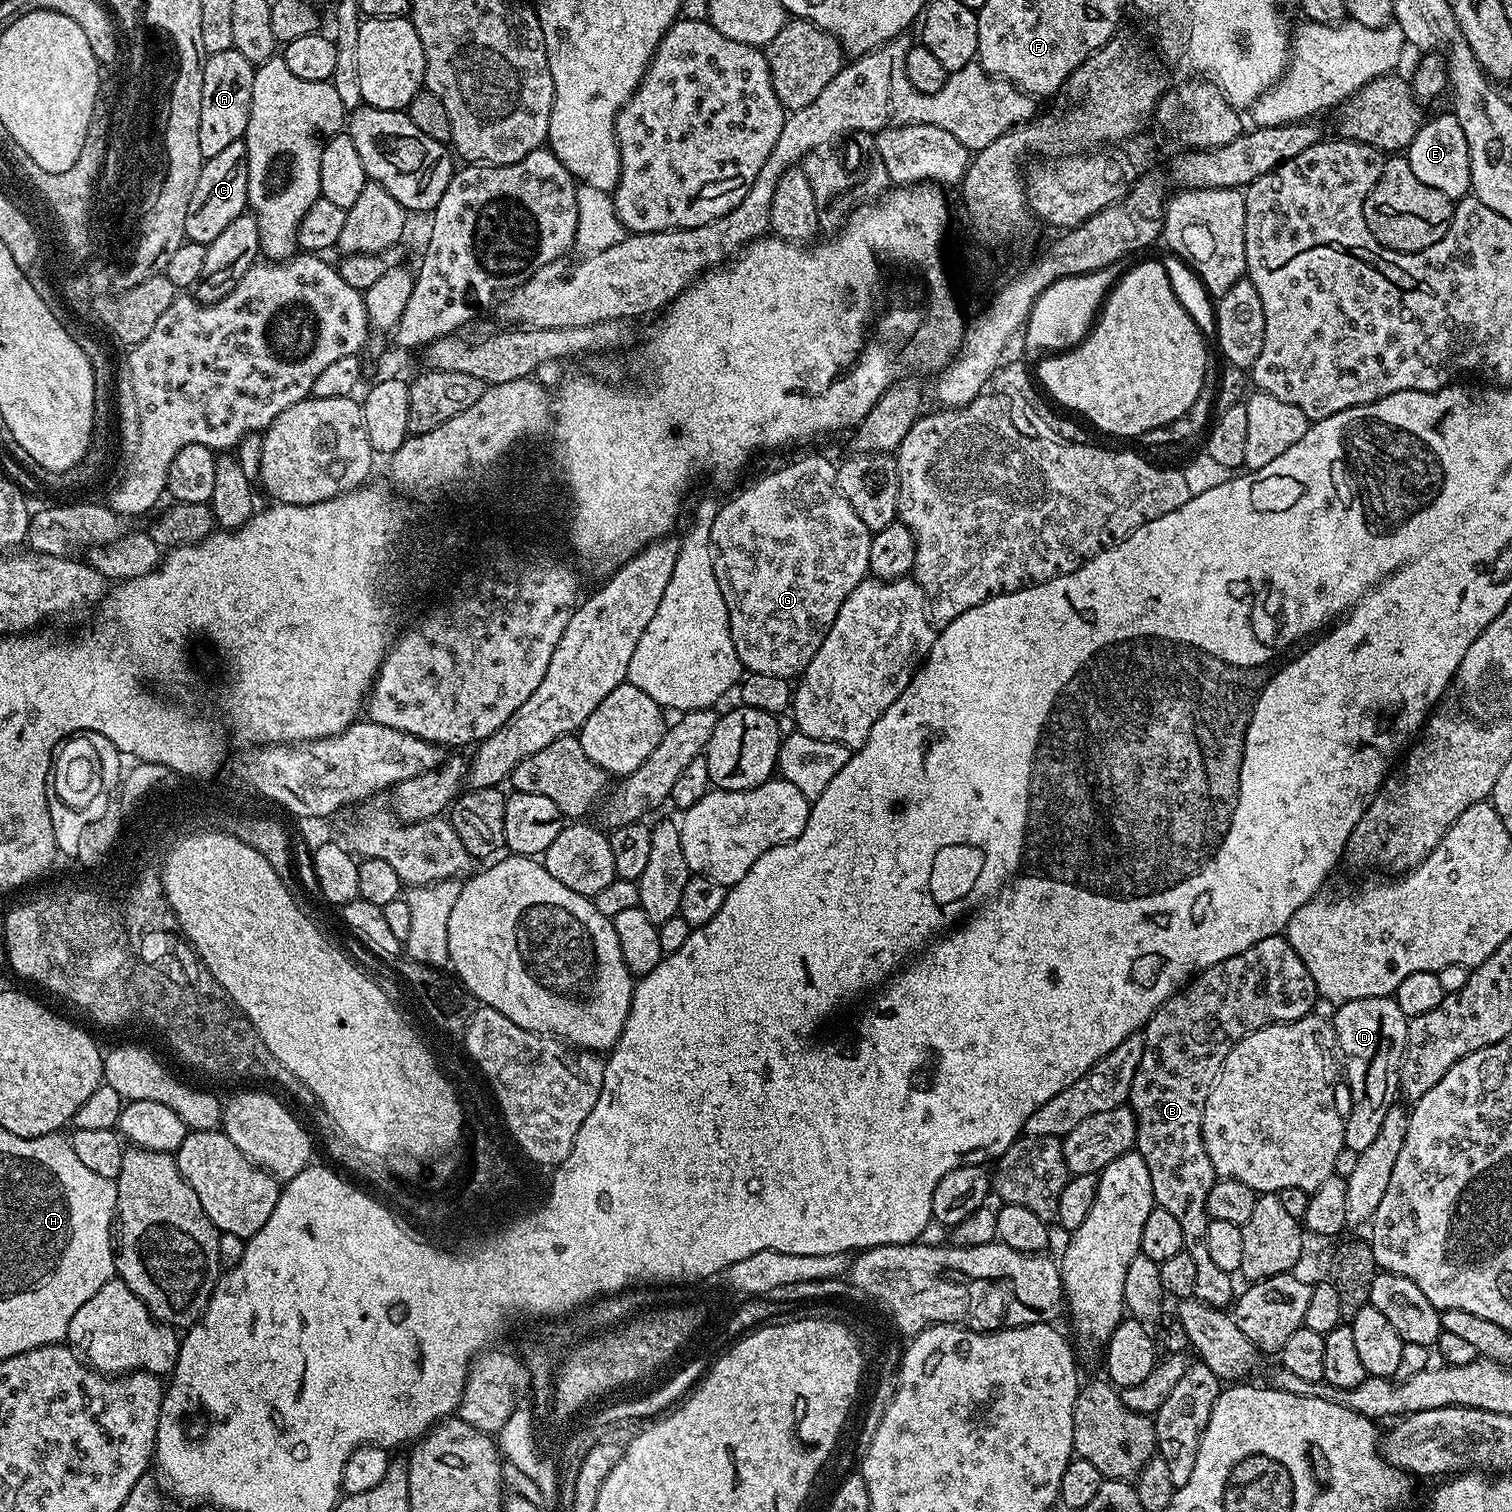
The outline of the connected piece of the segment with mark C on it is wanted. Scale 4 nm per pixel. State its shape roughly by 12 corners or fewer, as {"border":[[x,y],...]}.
{"border":[[243,140],[205,160],[186,237],[209,244],[248,208]]}

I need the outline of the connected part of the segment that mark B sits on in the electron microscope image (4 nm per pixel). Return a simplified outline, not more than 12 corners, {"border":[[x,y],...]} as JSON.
{"border":[[1283,935],[1193,976],[1148,1019],[1127,1099],[1194,1297],[1234,1276],[1206,1247],[1218,1179],[1206,1098],[1233,1044],[1318,1004]]}

